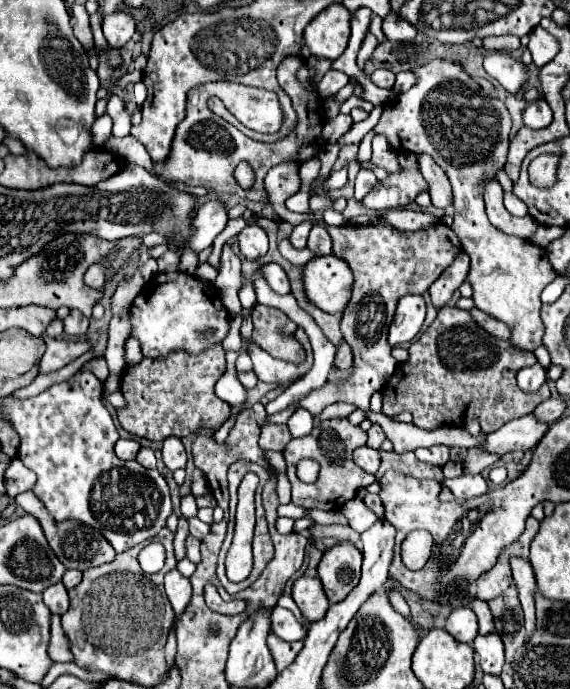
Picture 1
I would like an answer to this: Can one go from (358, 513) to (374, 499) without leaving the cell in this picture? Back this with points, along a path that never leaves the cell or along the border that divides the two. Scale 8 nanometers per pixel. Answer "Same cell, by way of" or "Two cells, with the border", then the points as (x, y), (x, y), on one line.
Two cells, with the border (363, 500), (365, 502), (365, 505), (371, 511), (373, 511), (373, 513), (375, 513), (375, 515), (378, 518)

